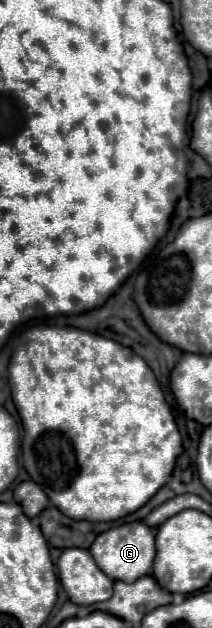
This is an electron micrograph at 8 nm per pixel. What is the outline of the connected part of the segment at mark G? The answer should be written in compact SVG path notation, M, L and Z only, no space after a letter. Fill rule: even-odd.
M132 521L132 523L122 523L118 527L112 527L96 537L96 541L90 547L90 553L94 555L94 561L110 579L114 581L126 581L132 583L140 579L142 575L148 575L152 571L152 563L156 557L156 547L154 547L154 531L146 527L142 521Z

